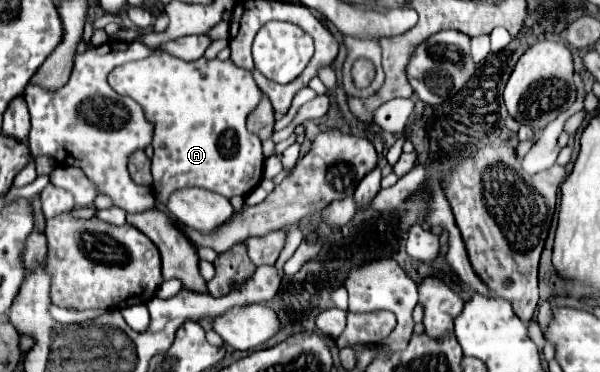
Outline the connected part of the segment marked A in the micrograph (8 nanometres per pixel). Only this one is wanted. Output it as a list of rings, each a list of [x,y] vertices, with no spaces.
[[[154,52],[150,58],[140,62],[128,62],[114,68],[108,76],[108,84],[122,96],[134,98],[142,108],[146,118],[154,124],[154,156],[152,156],[152,186],[158,186],[154,192],[158,202],[166,202],[172,192],[182,188],[204,188],[218,192],[226,198],[248,196],[262,180],[262,144],[260,138],[246,130],[246,116],[260,102],[260,88],[256,86],[252,72],[222,62],[218,58],[196,62],[182,62],[162,52]]]

